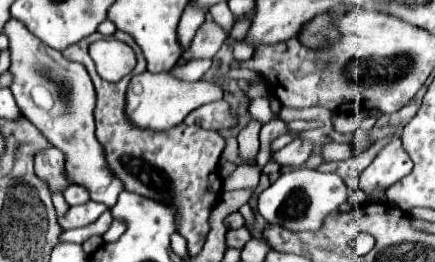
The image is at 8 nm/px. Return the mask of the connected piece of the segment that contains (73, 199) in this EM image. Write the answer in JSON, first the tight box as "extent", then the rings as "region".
{"extent":[63,185,89,205],"region":[[[69,185],[63,195],[65,195],[65,201],[69,205],[81,205],[81,203],[89,201],[89,191],[81,185]]]}

